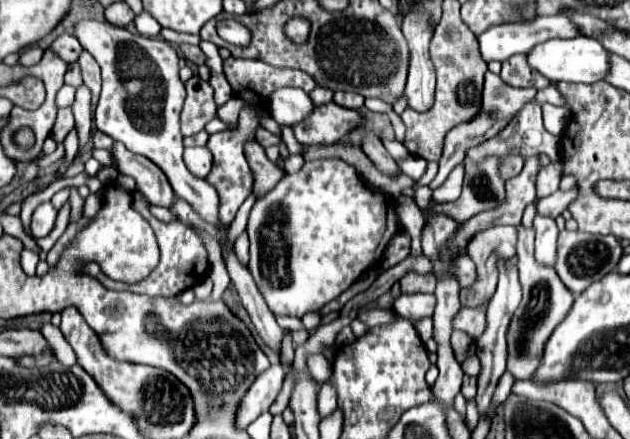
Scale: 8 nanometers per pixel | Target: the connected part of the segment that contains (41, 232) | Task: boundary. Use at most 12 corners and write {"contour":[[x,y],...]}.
{"contour":[[41,203],[31,221],[31,239],[49,235],[57,209]]}

